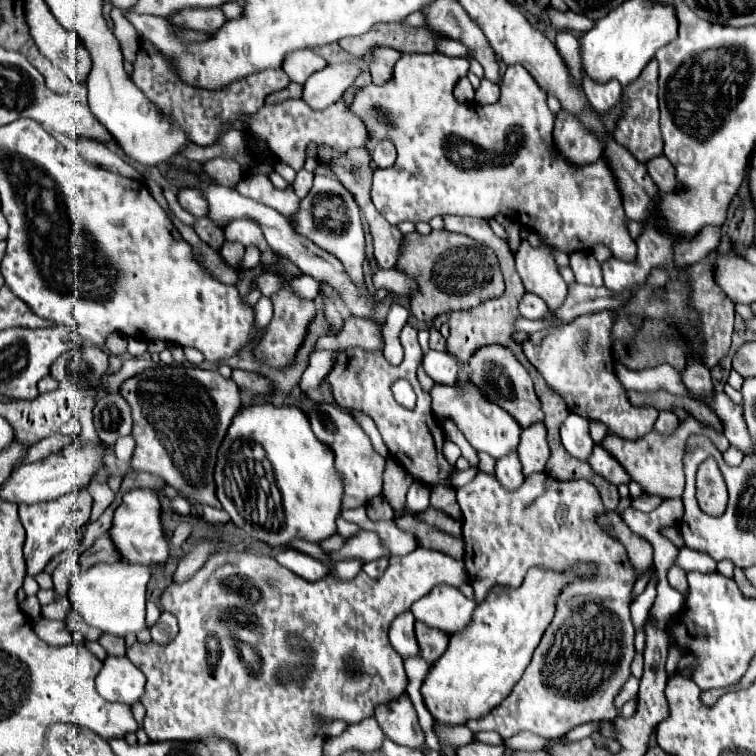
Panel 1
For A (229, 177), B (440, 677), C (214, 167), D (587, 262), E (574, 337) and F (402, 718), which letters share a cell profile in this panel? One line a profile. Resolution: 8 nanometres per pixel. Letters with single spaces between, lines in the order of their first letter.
A C
B
D
E
F

